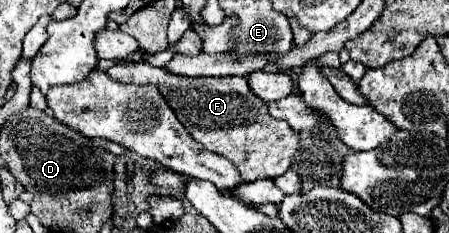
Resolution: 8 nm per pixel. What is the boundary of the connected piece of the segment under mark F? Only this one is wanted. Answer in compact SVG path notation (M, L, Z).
M116 64L108 70L108 76L120 82L156 84L188 134L206 150L230 160L244 182L284 174L300 150L298 132L292 130L288 122L276 120L268 114L266 102L260 102L260 98L252 94L244 76L180 78L166 68L154 68L150 64Z

